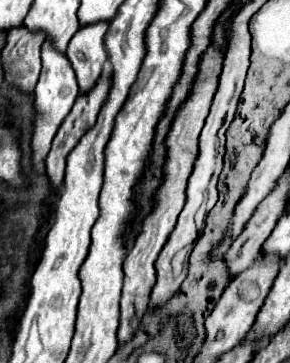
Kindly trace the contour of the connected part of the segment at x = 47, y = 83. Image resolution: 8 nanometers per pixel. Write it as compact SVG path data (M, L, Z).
M45 43L41 49L41 57L43 57L43 69L41 69L39 83L35 87L35 103L33 103L35 117L33 117L33 135L31 135L31 159L33 159L35 171L39 175L45 175L45 157L49 153L51 141L53 141L61 121L71 111L71 107L79 95L79 87L77 87L73 69L69 67L69 59L63 53L57 53L49 43Z

